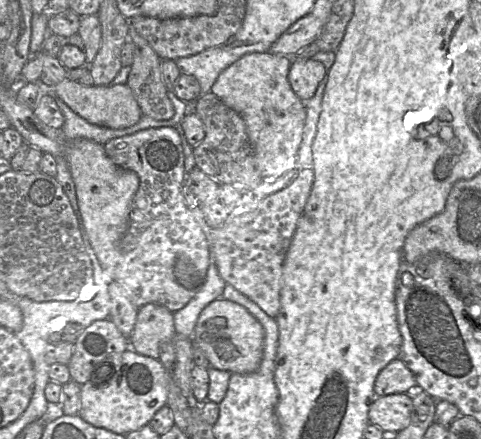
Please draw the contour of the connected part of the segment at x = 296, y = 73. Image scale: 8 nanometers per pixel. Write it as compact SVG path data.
M320 61L293 62L289 81L304 104L313 101L322 82L327 84L328 71Z

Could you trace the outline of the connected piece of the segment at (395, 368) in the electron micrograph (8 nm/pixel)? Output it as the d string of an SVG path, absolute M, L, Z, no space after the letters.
M400 357L392 360L377 375L374 384L375 397L389 394L407 393L417 389L417 381L411 370Z

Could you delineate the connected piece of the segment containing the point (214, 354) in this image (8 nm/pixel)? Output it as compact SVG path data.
M223 297L201 308L193 324L192 340L203 351L211 367L230 373L252 373L258 369L263 357L264 330L261 324L242 305Z

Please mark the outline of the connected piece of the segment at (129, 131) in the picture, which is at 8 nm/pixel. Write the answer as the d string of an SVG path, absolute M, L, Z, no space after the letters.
M55 99L65 119L62 131L67 139L84 138L105 145L115 138L132 135L141 131L161 129L160 127L138 127L140 122L134 126L118 130L100 127L87 122L73 112L61 99Z

